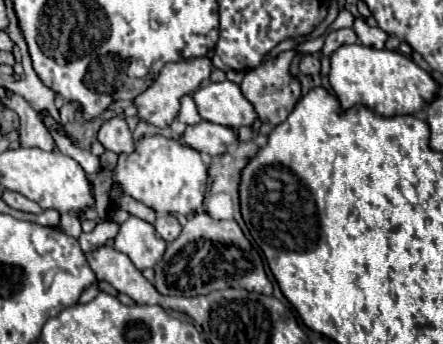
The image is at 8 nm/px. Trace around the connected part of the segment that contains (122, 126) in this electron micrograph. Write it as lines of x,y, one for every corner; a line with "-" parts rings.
112,117
110,121
106,121
100,131
98,131
98,141
114,153
132,153
134,151
134,139
132,133
126,125
124,119
120,117

